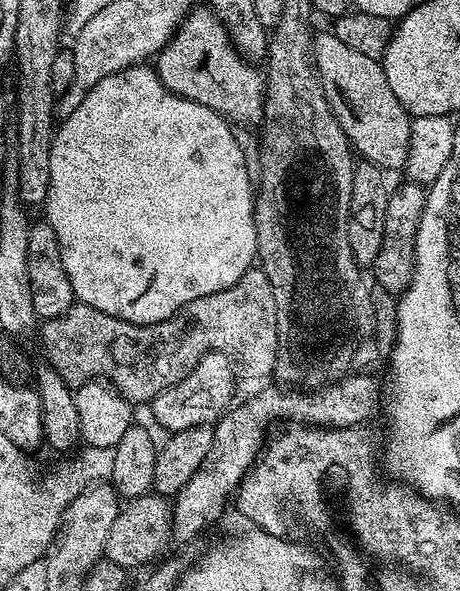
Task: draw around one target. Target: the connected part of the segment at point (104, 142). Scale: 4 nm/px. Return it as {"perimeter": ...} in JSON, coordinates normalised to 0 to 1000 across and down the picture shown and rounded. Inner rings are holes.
{"perimeter":[[[311,108],[278,110],[257,125],[237,125],[215,137],[176,169],[159,191],[135,201],[128,222],[117,222],[107,264],[107,318],[98,343],[98,372],[124,393],[133,420],[133,440],[150,467],[165,506],[183,518],[200,518],[233,531],[235,540],[276,545],[285,552],[341,548],[363,538],[383,536],[389,523],[433,503],[480,494],[515,481],[537,457],[546,455],[559,437],[563,408],[554,389],[557,330],[546,330],[548,289],[537,279],[537,266],[520,249],[520,235],[507,225],[496,201],[472,193],[452,179],[363,151],[335,117],[317,118]]]}

